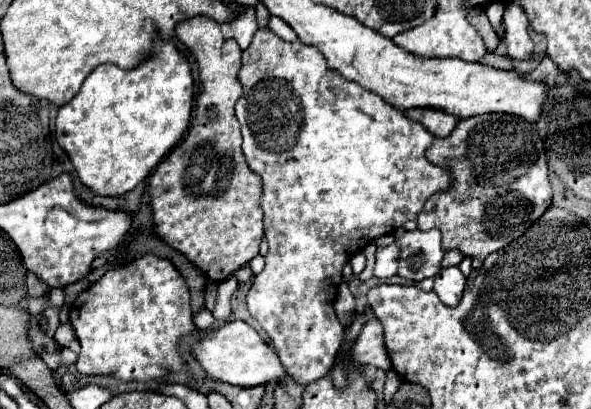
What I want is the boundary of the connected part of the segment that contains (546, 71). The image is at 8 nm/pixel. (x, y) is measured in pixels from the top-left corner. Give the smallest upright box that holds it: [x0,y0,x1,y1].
[526,57,560,85]

